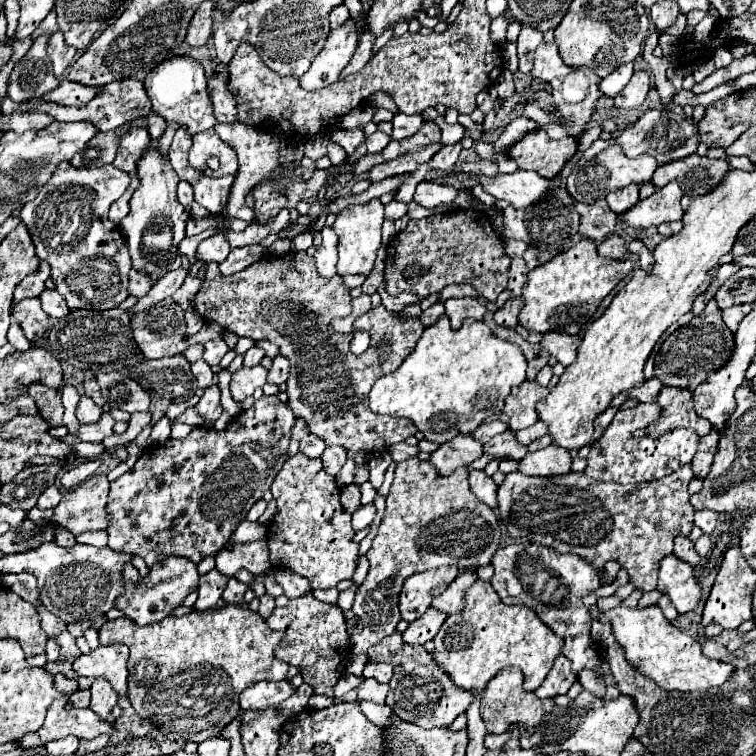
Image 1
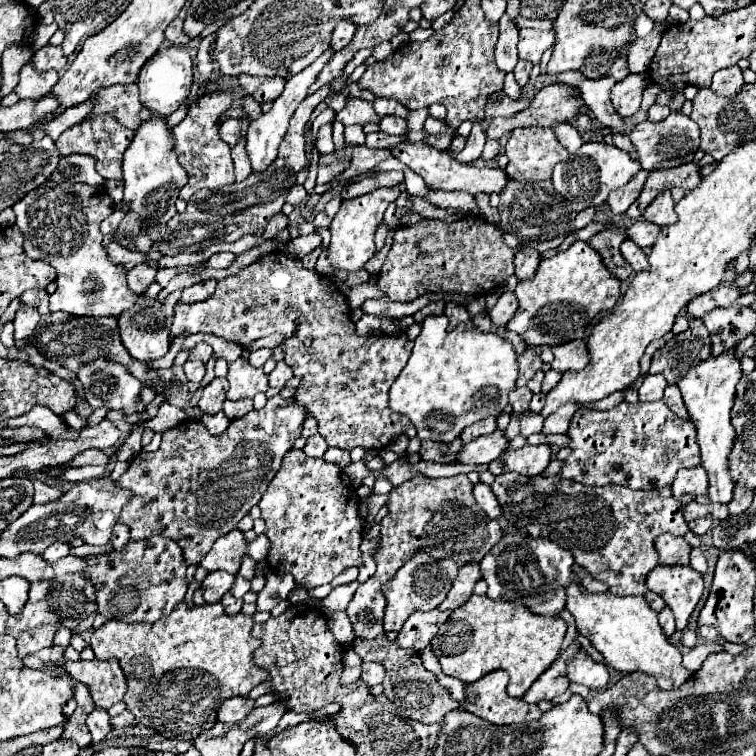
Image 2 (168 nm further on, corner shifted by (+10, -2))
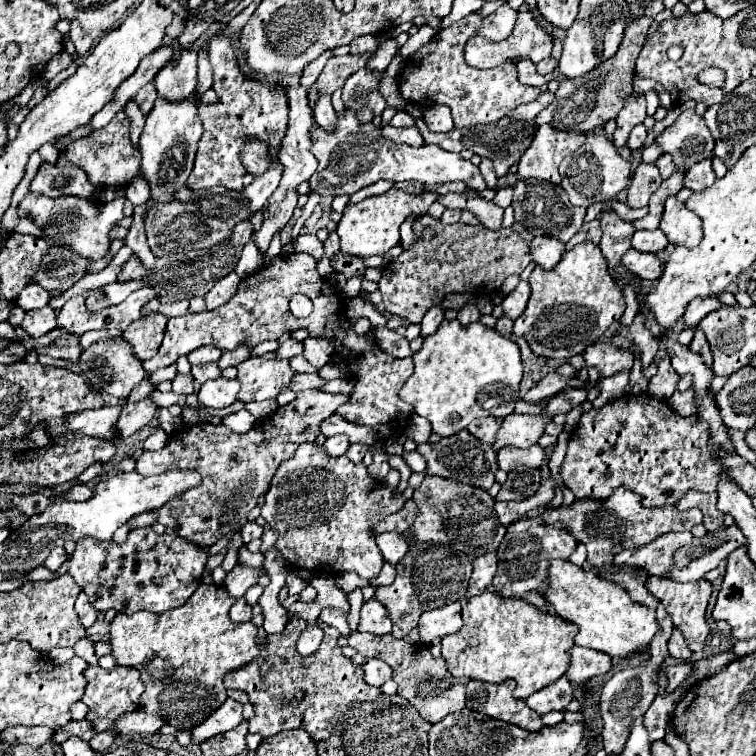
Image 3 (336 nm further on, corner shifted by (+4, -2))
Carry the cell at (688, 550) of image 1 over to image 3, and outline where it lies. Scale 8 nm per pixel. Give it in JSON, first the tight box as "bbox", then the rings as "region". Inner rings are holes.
{"bbox":[618,533,694,577],"region":[[[666,533],[660,535],[658,539],[650,541],[644,547],[632,547],[622,553],[618,553],[618,563],[626,565],[636,565],[636,567],[646,567],[648,575],[658,575],[666,577],[670,569],[674,567],[676,551],[682,549],[684,545],[692,543],[694,535],[692,533]]]}

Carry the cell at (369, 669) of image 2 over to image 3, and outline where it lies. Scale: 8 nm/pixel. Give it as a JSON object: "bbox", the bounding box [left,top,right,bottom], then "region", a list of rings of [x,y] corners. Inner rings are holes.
{"bbox":[362,659,392,687],"region":[[[366,659],[362,667],[364,667],[366,683],[374,687],[382,687],[382,683],[392,679],[392,667],[380,659]]]}

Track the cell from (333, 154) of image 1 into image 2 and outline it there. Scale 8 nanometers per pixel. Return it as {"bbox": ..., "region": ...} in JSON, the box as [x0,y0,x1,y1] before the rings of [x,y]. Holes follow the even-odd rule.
{"bbox":[316,125,334,153],"region":[[[322,125],[318,129],[318,141],[316,141],[316,149],[320,153],[332,153],[334,151],[334,143],[332,143],[332,127],[330,125]]]}

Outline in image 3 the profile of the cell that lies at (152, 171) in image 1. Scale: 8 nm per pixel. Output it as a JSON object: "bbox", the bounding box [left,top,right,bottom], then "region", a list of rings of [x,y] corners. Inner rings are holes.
{"bbox":[140,99,202,203],"region":[[[156,99],[154,109],[148,113],[146,117],[146,125],[144,131],[140,135],[140,153],[142,153],[142,161],[140,161],[140,177],[146,179],[146,183],[150,185],[150,199],[154,203],[170,203],[176,199],[176,191],[180,191],[188,177],[192,175],[192,167],[194,167],[194,157],[196,157],[196,143],[202,135],[202,123],[196,117],[196,99],[184,99],[182,103],[170,103],[166,99]]]}

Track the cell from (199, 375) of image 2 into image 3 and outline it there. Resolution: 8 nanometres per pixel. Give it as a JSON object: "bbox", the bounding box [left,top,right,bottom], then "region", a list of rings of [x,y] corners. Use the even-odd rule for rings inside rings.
{"bbox":[192,363,222,383],"region":[[[216,363],[192,367],[192,377],[194,377],[198,383],[206,383],[206,381],[210,381],[210,379],[218,379],[220,375],[222,375],[222,371],[218,369]]]}

